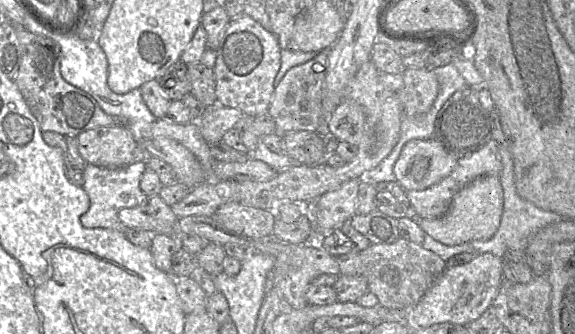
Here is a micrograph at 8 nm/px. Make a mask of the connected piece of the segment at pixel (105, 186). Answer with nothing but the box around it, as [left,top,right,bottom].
[80,162,149,231]

